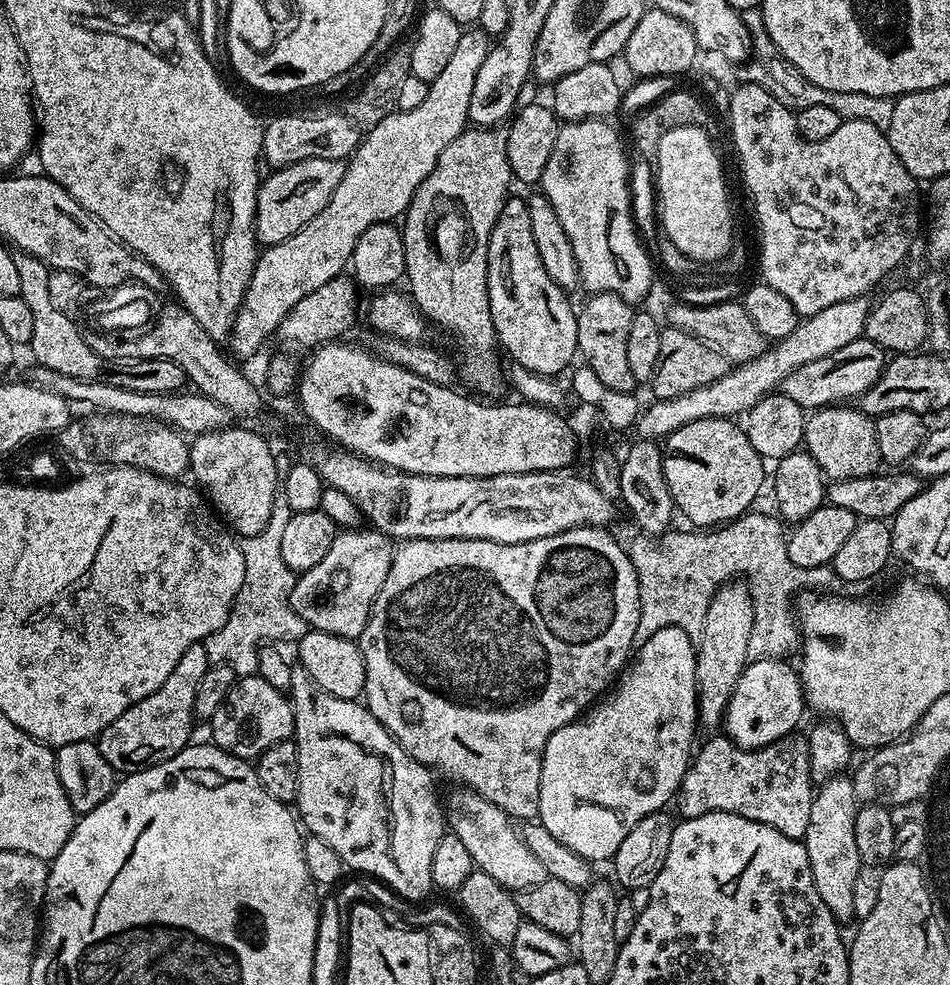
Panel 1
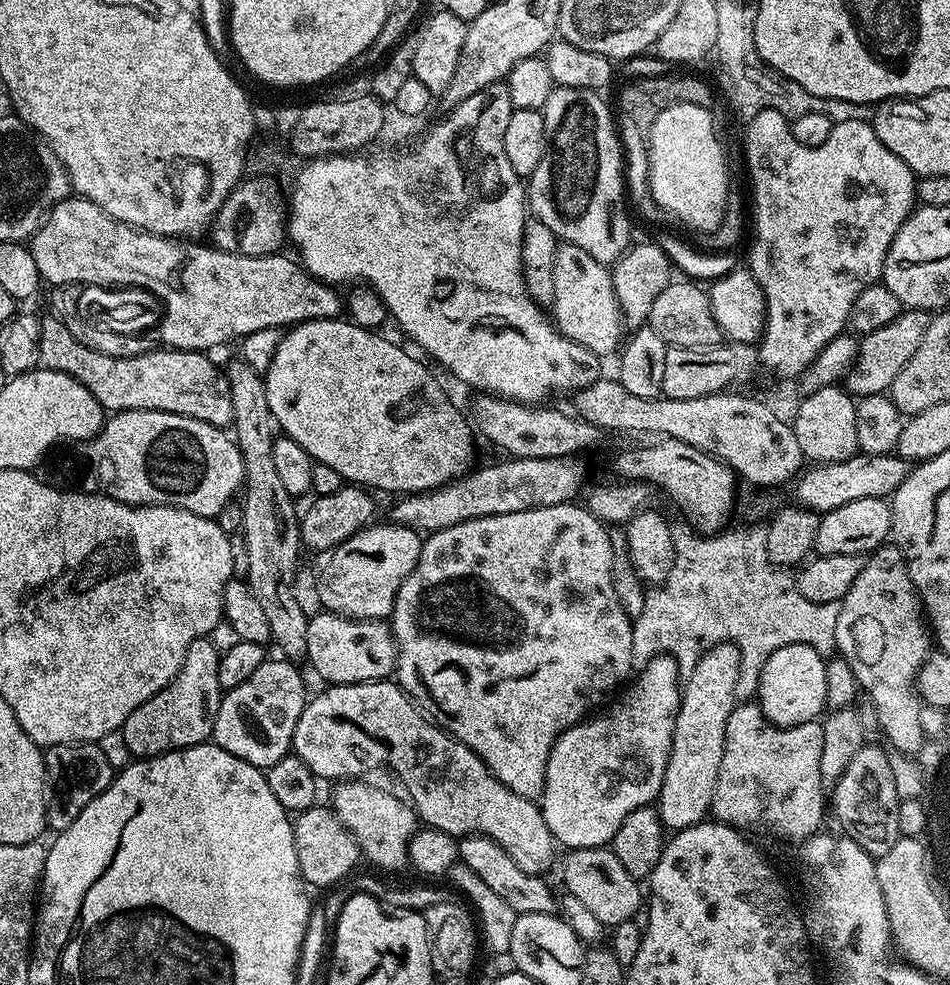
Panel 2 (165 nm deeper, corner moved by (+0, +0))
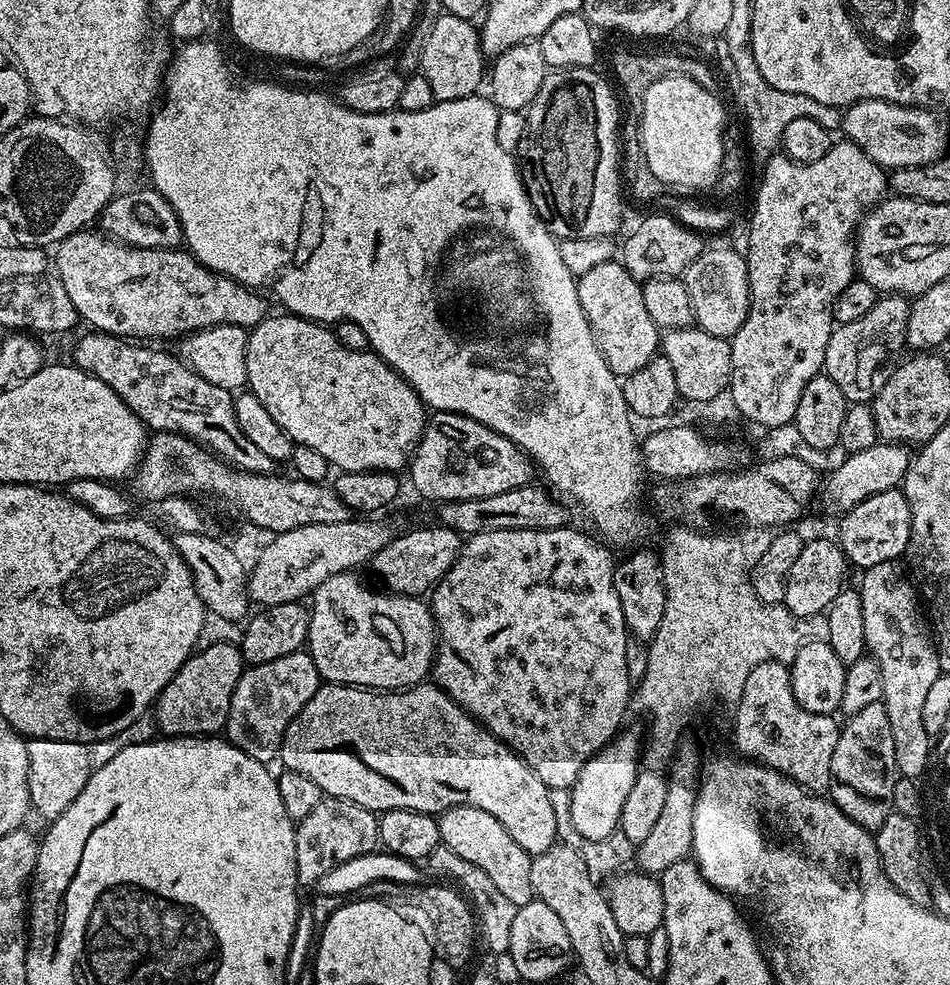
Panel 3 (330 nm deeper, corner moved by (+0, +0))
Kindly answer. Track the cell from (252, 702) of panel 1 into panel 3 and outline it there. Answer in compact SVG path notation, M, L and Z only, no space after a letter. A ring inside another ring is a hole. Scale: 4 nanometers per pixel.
M301 650L294 654L286 654L286 658L274 658L274 662L262 662L245 667L244 673L238 678L238 686L234 686L234 698L230 698L230 714L226 725L226 738L238 750L250 754L258 762L271 765L279 757L280 747L284 741L290 722L314 698L314 694L322 686L318 666L314 666L307 651Z

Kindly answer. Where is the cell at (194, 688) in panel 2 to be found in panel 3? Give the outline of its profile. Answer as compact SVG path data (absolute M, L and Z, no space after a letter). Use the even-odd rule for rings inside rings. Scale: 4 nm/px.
M204 644L199 650L193 651L186 663L178 670L178 674L174 674L174 678L170 678L170 682L166 682L166 686L160 691L160 697L156 699L154 705L154 723L165 737L169 736L211 736L219 733L221 729L227 725L228 715L230 714L230 698L234 698L234 686L238 686L238 678L244 673L246 661L244 655L240 652L236 644Z

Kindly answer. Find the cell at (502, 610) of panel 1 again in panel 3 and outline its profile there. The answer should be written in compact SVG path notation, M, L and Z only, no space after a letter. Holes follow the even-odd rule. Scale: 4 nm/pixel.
M565 526L563 528L551 528L550 530L486 530L482 534L474 534L467 537L463 541L460 553L456 556L454 566L450 566L450 570L446 575L436 583L435 588L431 589L430 607L432 609L432 618L436 621L436 630L438 633L438 643L436 646L436 659L432 662L431 679L437 688L450 697L453 702L460 708L464 708L476 719L490 734L494 734L499 738L511 752L521 756L526 762L526 766L530 766L530 770L534 770L534 774L538 774L538 778L542 778L542 782L550 790L568 790L571 789L572 783L578 778L578 774L582 770L582 766L586 766L586 762L595 752L600 752L610 743L615 736L621 731L620 723L624 720L624 715L630 712L630 693L633 691L633 681L628 681L628 640L630 641L630 633L628 627L624 624L624 615L622 614L622 602L618 602L618 590L614 590L614 574L616 569L612 556L599 544L601 541L595 535L587 536L584 532L579 532L573 526Z

